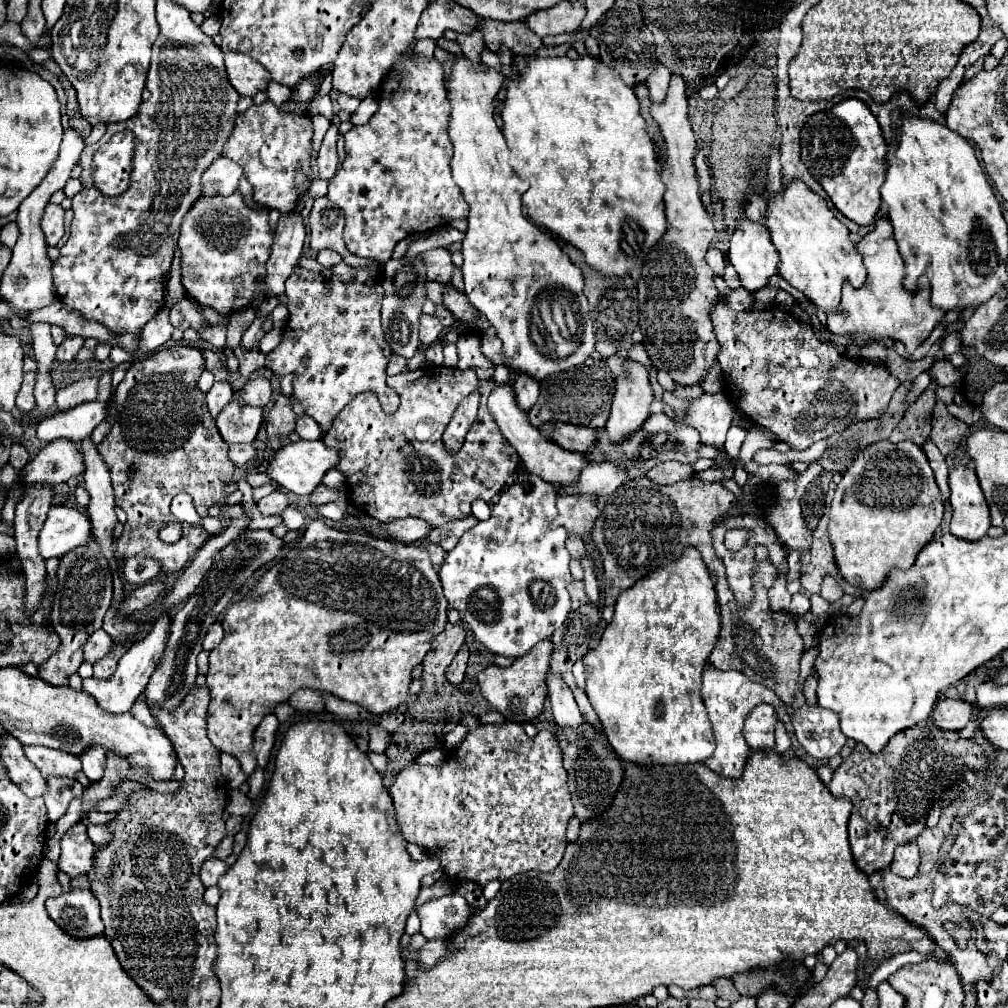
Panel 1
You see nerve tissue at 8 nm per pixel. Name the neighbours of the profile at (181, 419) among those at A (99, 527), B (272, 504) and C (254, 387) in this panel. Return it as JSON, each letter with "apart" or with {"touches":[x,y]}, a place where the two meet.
{"A":{"touches":[109,473]},"B":"apart","C":"apart"}

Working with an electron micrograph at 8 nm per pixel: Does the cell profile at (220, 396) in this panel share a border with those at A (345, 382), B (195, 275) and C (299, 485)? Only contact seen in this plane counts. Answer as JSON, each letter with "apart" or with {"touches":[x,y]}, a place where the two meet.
{"A":"apart","B":"apart","C":"apart"}

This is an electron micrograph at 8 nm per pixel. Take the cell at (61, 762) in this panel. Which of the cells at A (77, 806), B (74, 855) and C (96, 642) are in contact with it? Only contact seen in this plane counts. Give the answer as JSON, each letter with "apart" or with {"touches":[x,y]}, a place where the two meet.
{"A":"apart","B":"apart","C":"apart"}

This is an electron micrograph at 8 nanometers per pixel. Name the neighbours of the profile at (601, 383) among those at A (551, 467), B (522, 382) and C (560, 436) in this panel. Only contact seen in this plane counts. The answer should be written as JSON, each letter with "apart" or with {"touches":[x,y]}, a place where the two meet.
{"A":{"touches":[529,421]},"B":{"touches":[536,399]},"C":{"touches":[575,424]}}

